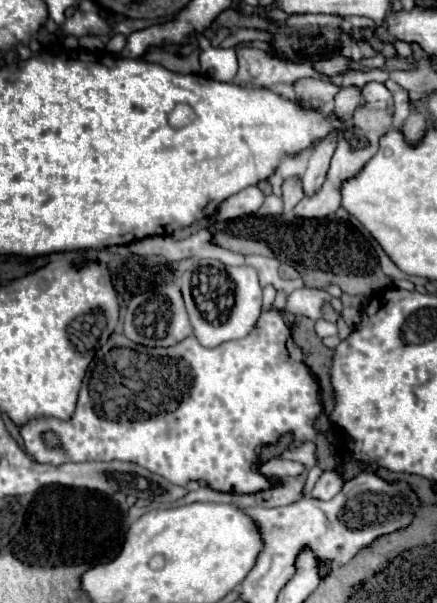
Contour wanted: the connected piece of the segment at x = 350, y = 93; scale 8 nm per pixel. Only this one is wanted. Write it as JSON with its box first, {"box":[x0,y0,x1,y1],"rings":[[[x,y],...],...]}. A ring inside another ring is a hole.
{"box":[332,88,358,122],"rings":[[[344,88],[344,90],[340,90],[336,94],[332,110],[338,114],[340,120],[348,122],[352,118],[352,114],[354,114],[356,106],[358,106],[358,90],[356,88]]]}

